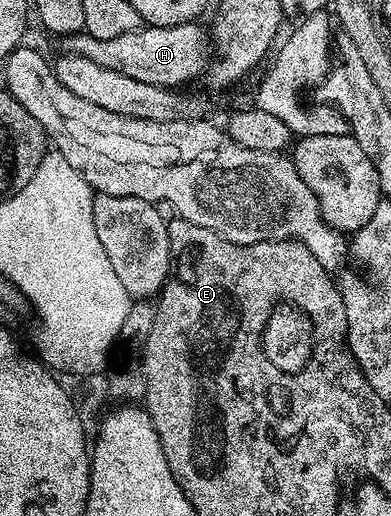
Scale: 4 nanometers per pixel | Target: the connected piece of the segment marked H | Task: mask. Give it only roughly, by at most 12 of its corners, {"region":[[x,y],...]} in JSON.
{"region":[[198,22],[144,25],[62,50],[145,85],[179,89],[213,58]]}

